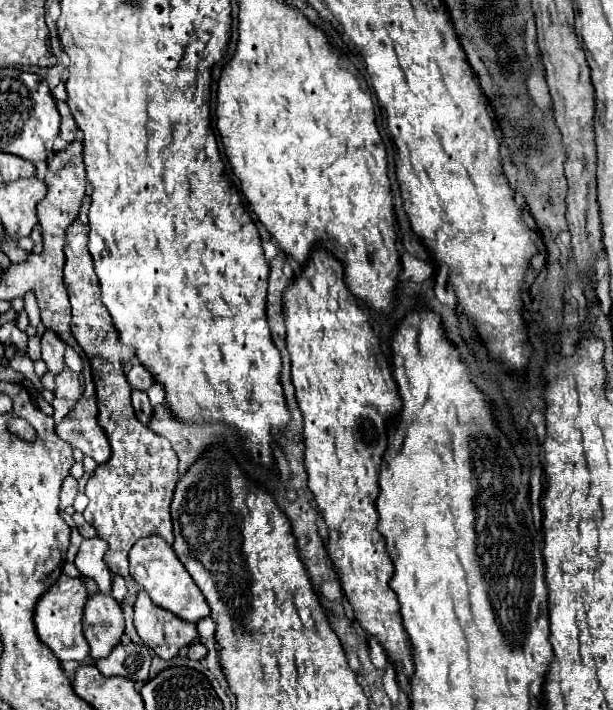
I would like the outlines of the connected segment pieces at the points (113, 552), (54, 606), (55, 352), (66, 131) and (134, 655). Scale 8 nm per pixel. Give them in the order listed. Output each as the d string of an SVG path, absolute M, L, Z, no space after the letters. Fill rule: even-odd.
M74 220L67 230L64 253L64 282L68 286L70 304L72 304L72 336L86 352L92 374L96 382L98 396L98 422L108 434L112 456L106 464L100 464L86 484L86 496L90 504L82 512L86 522L98 530L98 536L108 542L108 552L104 562L110 572L128 578L128 550L136 540L144 536L162 536L168 544L174 542L172 520L170 520L170 502L174 486L178 482L178 458L170 442L148 426L136 420L132 402L130 402L130 384L124 376L124 366L136 356L126 344L120 342L114 322L100 302L100 284L94 271L93 258L88 250L88 226L80 220Z
M62 574L54 586L38 600L36 606L36 632L40 640L56 654L58 660L78 660L84 662L88 656L88 642L82 634L82 614L84 614L84 604L88 600L86 586L82 578L70 578Z
M46 330L42 336L42 360L52 374L60 374L64 370L64 350L66 344L52 330Z
M56 102L56 106L58 106L58 112L60 112L60 116L62 116L62 124L60 124L60 138L62 138L64 142L74 142L76 132L78 132L78 126L76 126L72 114L70 114L70 108L68 108L66 102Z
M118 644L108 658L96 662L104 676L124 676L134 682L146 682L150 670L150 650L144 644Z

